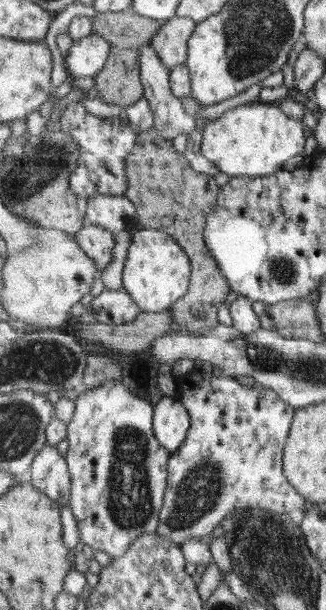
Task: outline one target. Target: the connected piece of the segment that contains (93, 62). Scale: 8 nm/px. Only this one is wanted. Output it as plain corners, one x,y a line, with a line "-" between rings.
95,33
76,41
65,56
68,77
94,77
106,66
111,49
110,42

